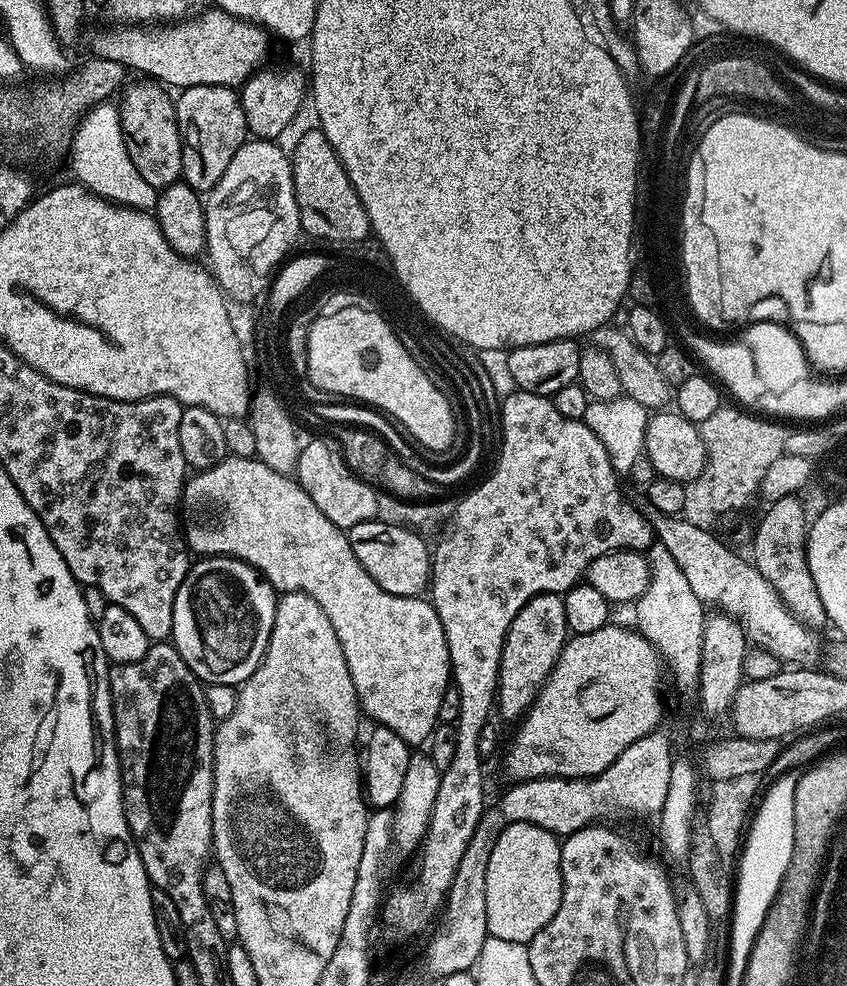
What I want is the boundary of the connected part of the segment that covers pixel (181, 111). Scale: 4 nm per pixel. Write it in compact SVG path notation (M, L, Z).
M199 84L193 88L183 89L175 97L174 103L180 141L184 143L183 183L188 184L195 192L207 194L218 182L218 178L226 174L230 158L238 154L238 150L250 136L237 89L223 88L221 84Z

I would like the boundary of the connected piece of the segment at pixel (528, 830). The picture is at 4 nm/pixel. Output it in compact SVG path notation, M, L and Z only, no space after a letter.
M518 822L507 824L490 850L490 862L486 862L486 926L489 936L503 938L506 942L518 942L525 946L558 914L562 902L561 841L552 832L542 830L537 824Z

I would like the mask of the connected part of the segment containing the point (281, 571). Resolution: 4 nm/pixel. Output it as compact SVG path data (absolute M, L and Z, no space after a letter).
M229 454L222 462L193 476L196 477L185 483L182 497L183 543L200 558L234 556L244 560L270 581L277 593L310 594L310 598L326 610L326 618L330 618L330 626L334 626L334 634L338 634L356 697L360 699L359 711L376 720L372 722L379 727L394 730L394 734L410 746L423 745L436 729L442 694L446 694L452 675L446 634L431 603L418 596L395 596L382 590L382 586L366 574L362 562L354 558L347 531L334 526L291 475L272 470L257 458Z

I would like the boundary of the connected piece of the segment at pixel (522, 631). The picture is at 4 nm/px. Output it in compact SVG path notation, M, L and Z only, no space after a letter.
M551 592L535 596L530 598L530 602L526 602L526 606L522 606L522 610L518 610L514 622L510 622L510 630L506 634L500 659L496 683L498 716L516 722L527 715L569 639L563 595Z

